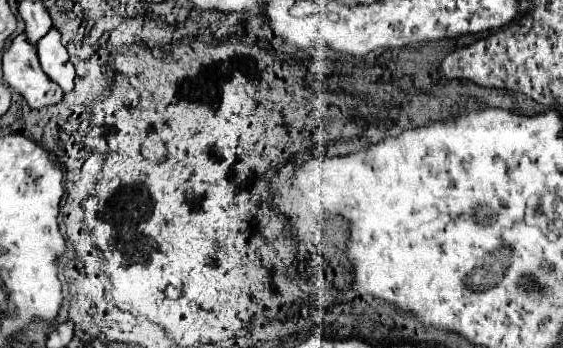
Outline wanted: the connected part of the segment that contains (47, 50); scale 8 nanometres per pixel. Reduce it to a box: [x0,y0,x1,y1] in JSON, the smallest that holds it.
[38,27,74,93]

